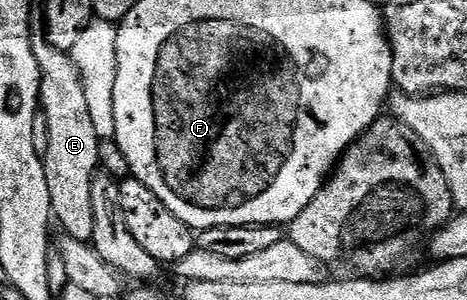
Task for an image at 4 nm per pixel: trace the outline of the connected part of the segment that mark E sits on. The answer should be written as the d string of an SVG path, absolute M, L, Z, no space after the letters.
M46 35L31 37L31 49L39 63L39 103L47 129L47 148L42 152L45 182L49 182L52 217L66 235L90 242L93 238L93 178L100 171L100 138L93 130L81 74L68 53L54 48Z

